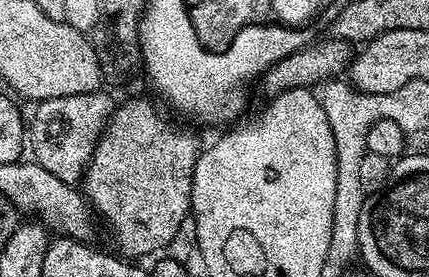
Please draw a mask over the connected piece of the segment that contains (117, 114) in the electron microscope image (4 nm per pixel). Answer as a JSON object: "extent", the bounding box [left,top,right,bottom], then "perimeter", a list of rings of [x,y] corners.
{"extent":[83,99,199,257],"perimeter":[[[129,99],[125,104],[118,106],[114,110],[113,115],[109,118],[109,124],[105,126],[105,131],[101,135],[101,139],[97,143],[95,153],[89,162],[89,168],[83,176],[83,194],[87,200],[88,206],[105,223],[109,223],[109,227],[113,230],[113,239],[117,242],[116,250],[125,257],[137,257],[133,255],[153,255],[164,252],[169,246],[171,237],[175,237],[175,233],[179,229],[179,225],[183,225],[185,219],[190,218],[191,208],[193,206],[193,167],[197,163],[199,154],[199,146],[197,147],[197,139],[185,127],[180,127],[177,123],[172,123],[155,104],[149,99]]]}

